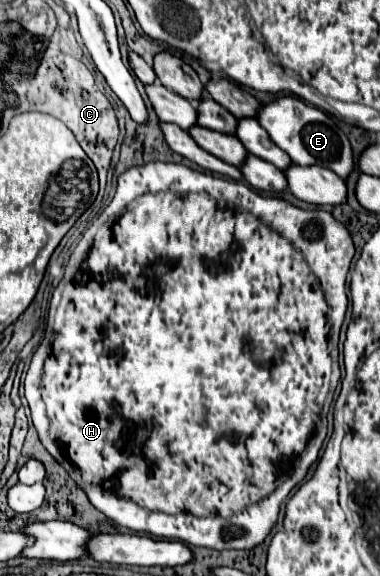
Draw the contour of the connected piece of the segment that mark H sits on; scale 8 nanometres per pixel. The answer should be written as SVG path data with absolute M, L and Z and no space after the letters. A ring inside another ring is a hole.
M151 162L151 164L145 164L145 166L135 166L135 168L129 168L125 174L119 176L119 182L117 182L117 192L115 192L115 198L111 200L111 204L105 208L105 212L97 218L99 224L103 226L97 226L95 228L95 220L93 224L87 228L87 232L83 234L83 238L79 240L75 252L71 254L69 262L67 262L67 268L65 268L65 276L63 276L60 282L63 282L63 298L61 298L61 304L55 312L55 324L53 324L53 330L47 330L47 334L44 333L44 337L37 348L37 352L34 353L29 369L25 377L25 398L29 404L31 416L33 416L33 424L39 432L39 438L43 442L43 446L49 450L49 454L77 480L77 484L81 486L81 490L89 496L91 504L101 510L107 518L111 518L113 522L133 530L133 532L149 532L157 538L171 538L171 540L181 540L185 544L191 544L191 546L205 546L205 548L213 548L213 550L231 550L231 548L237 548L237 550L251 550L255 546L259 546L271 532L271 528L277 524L277 516L279 516L279 510L281 510L281 504L283 500L289 496L289 492L305 478L309 466L317 460L319 452L323 445L323 442L327 436L327 420L325 410L328 412L328 407L323 409L323 402L325 402L325 396L329 392L329 376L330 380L330 392L324 406L331 406L333 401L334 391L341 380L341 370L338 363L338 343L336 339L339 338L341 322L345 318L345 310L347 310L347 294L345 294L345 278L347 278L347 272L349 272L349 266L351 266L351 260L355 256L355 246L353 246L353 240L347 232L347 228L343 224L339 224L329 212L323 212L323 210L317 210L317 212L311 212L311 210L301 210L301 208L295 208L291 204L287 204L285 200L281 198L265 198L261 194L257 194L255 190L251 190L247 184L243 182L235 182L235 180L229 180L229 178L221 178L221 176L213 176L213 174L205 174L205 172L197 172L197 170L191 170L183 164L169 164L169 162ZM111 216L119 216L115 222L107 222L103 224L103 220L111 220ZM121 468L129 468L129 480L125 478L127 472L123 472Z

